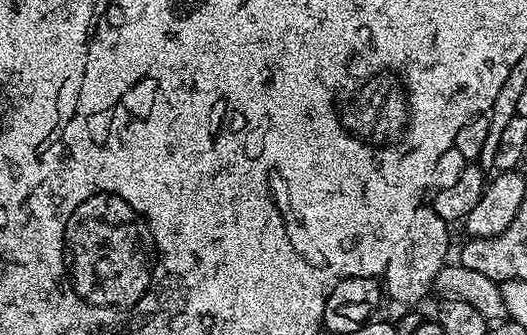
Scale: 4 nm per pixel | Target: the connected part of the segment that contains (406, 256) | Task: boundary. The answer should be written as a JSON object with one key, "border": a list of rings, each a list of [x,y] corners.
{"border":[[[423,204],[418,208],[411,219],[411,225],[407,227],[407,236],[403,236],[403,244],[395,248],[383,275],[383,290],[388,301],[390,298],[403,306],[401,308],[413,308],[417,306],[416,302],[423,301],[431,294],[435,276],[439,276],[447,264],[448,258],[445,257],[449,254],[449,230],[450,223],[436,214],[432,205]]]}

